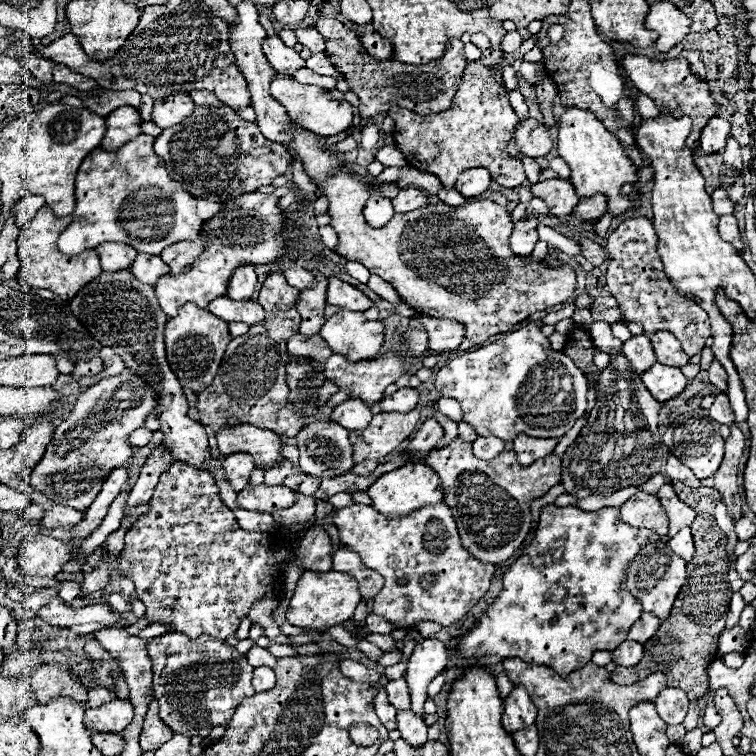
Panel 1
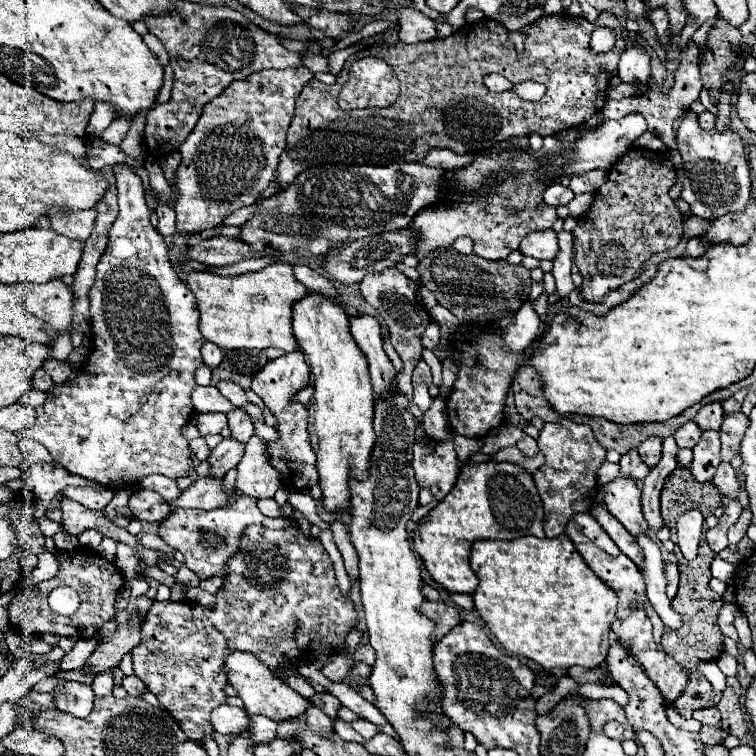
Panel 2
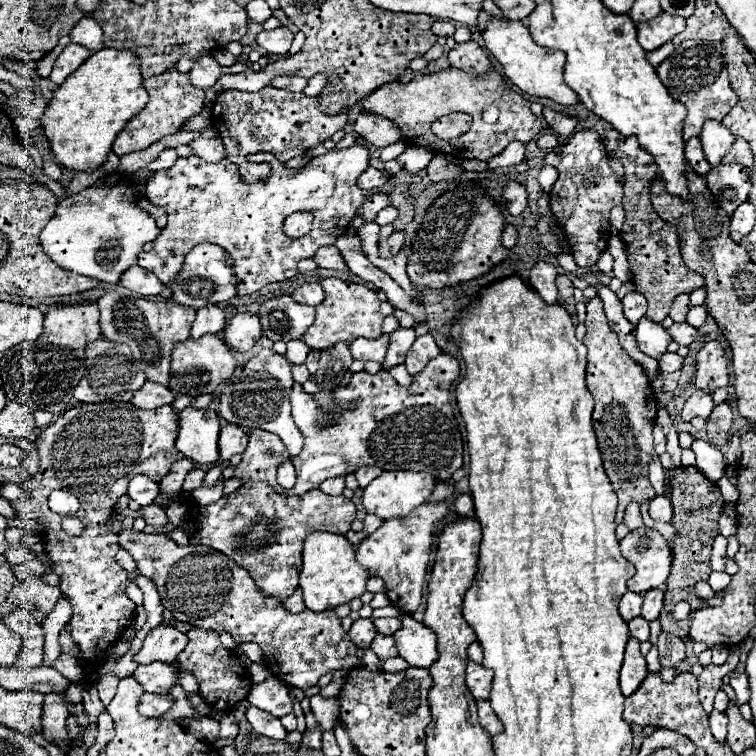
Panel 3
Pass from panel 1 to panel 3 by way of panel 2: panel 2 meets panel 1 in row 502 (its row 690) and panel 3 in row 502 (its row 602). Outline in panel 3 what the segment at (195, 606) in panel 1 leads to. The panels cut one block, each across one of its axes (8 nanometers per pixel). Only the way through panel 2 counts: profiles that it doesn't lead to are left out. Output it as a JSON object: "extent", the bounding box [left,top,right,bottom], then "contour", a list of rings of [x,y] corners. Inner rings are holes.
{"extent":[154,482,356,600],"contour":[[[266,482],[242,484],[236,492],[222,496],[222,500],[210,506],[198,506],[190,492],[180,492],[170,498],[158,494],[154,502],[162,508],[168,508],[174,502],[188,506],[190,522],[194,522],[190,544],[210,546],[226,554],[250,572],[256,586],[264,594],[278,600],[288,598],[298,588],[302,546],[306,536],[320,530],[346,534],[356,518],[354,502],[344,496],[328,496],[320,490],[306,492],[302,496],[280,496]]]}

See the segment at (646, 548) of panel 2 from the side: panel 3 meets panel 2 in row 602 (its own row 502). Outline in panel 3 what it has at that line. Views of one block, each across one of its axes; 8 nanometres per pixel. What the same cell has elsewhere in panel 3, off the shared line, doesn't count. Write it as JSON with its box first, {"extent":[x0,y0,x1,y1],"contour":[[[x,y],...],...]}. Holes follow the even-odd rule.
{"extent":[650,494,672,522],"contour":[[[660,494],[650,502],[650,518],[656,522],[670,522],[672,520],[672,504],[670,498]]]}

